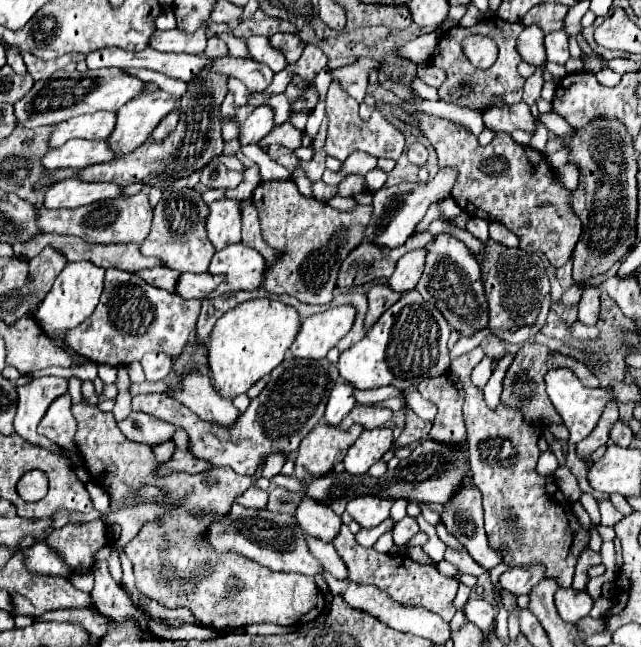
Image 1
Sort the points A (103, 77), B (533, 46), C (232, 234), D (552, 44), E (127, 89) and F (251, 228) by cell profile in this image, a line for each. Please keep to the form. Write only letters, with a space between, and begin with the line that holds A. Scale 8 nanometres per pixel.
A E
B
C
D
F

